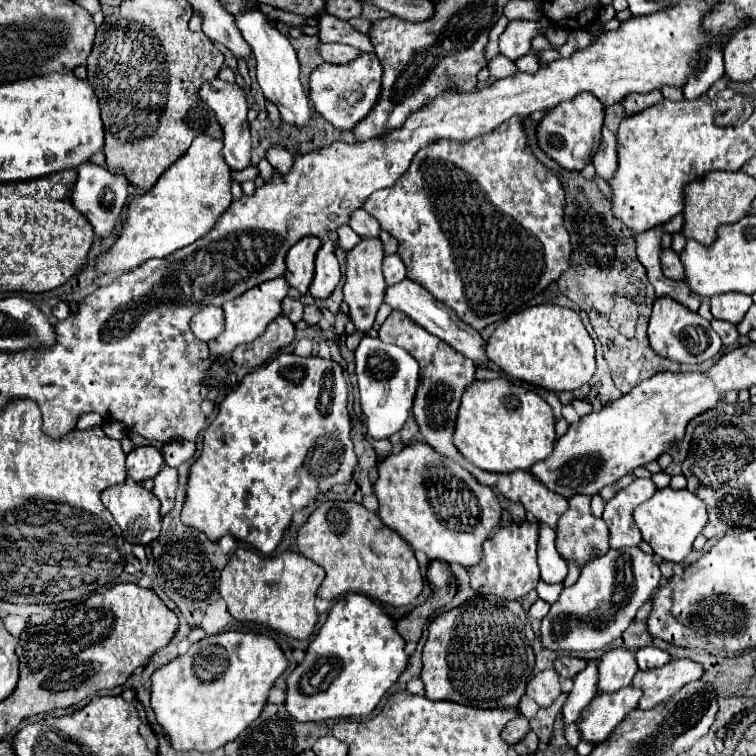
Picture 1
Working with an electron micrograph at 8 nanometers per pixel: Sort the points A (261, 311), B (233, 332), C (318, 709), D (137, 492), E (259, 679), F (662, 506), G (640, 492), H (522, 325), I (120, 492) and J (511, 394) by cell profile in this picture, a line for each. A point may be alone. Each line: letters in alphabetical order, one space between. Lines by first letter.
A B
C
D I
E
F
G
H
J

